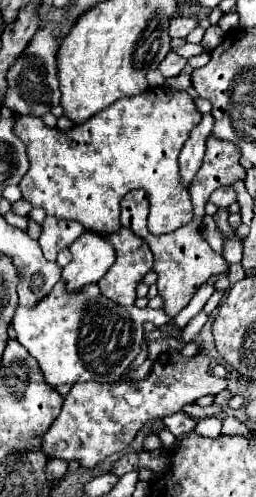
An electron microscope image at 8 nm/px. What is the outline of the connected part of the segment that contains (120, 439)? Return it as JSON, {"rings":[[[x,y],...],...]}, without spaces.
{"rings":[[[177,350],[165,352],[157,358],[149,378],[141,382],[83,382],[73,384],[71,392],[63,402],[59,418],[43,434],[43,452],[49,458],[65,462],[77,460],[83,468],[95,468],[107,456],[125,450],[137,432],[155,416],[169,416],[179,412],[185,404],[193,404],[201,396],[215,396],[229,388],[227,378],[209,374],[209,362],[205,354],[183,358]]]}

